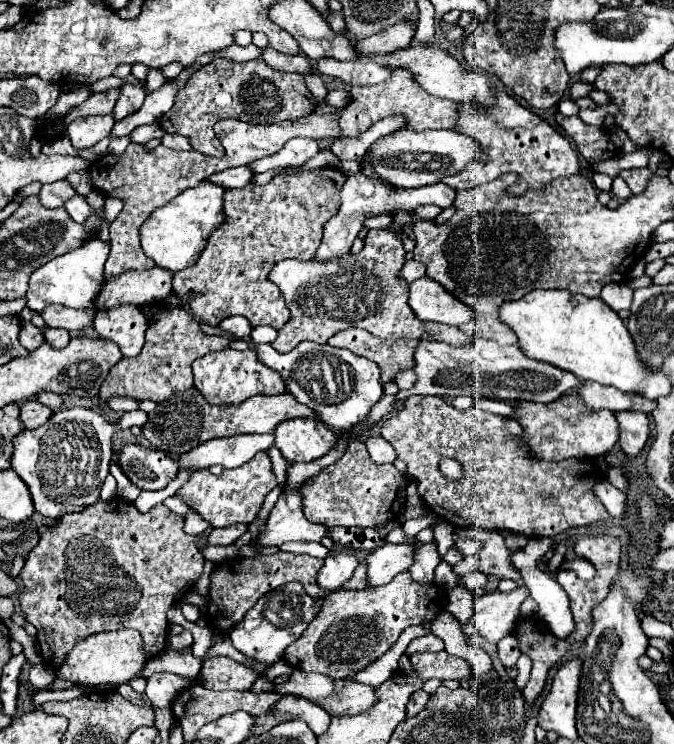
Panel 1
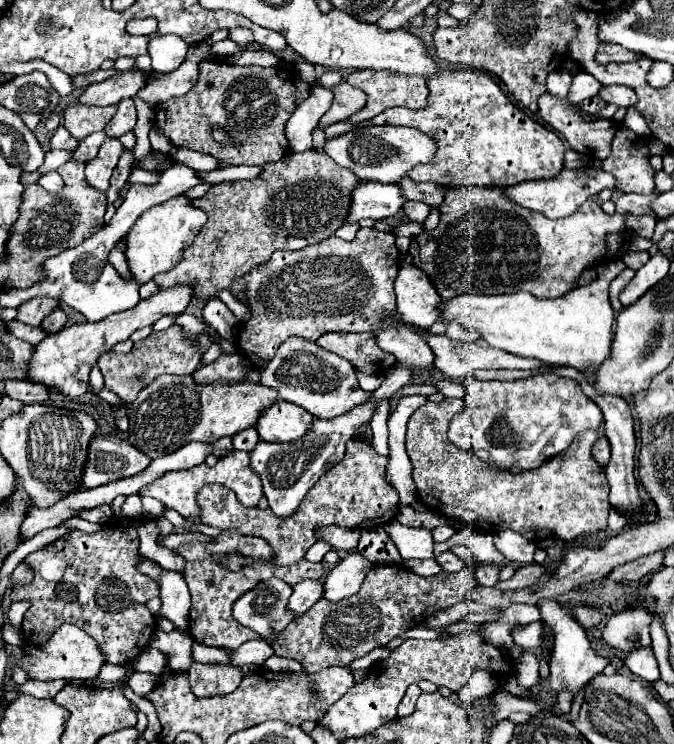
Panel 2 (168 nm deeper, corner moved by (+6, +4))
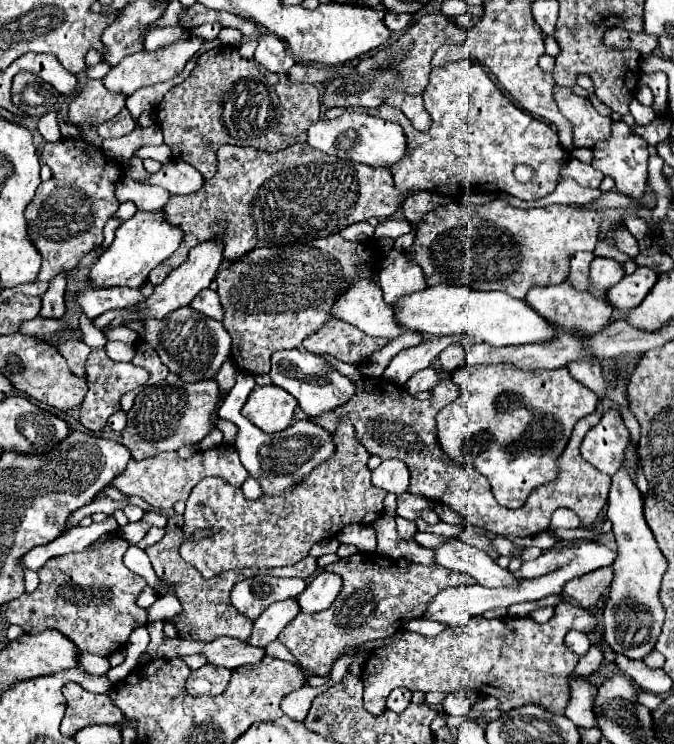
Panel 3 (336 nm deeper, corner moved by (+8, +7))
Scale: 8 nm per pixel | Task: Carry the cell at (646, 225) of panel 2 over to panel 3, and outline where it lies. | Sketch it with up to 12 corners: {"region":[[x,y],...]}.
{"region":[[572,180],[536,201],[523,201],[500,193],[499,198],[519,208],[550,204],[590,204],[598,200],[598,190],[588,190]]}

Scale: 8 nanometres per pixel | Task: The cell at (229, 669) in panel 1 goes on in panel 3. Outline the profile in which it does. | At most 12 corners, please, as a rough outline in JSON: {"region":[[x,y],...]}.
{"region":[[204,664],[192,670],[186,692],[218,696],[232,670]]}

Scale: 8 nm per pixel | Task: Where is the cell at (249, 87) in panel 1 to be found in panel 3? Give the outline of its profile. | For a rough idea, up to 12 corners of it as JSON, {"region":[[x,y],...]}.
{"region":[[204,52],[156,106],[174,160],[208,180],[222,144],[306,142],[318,88]]}

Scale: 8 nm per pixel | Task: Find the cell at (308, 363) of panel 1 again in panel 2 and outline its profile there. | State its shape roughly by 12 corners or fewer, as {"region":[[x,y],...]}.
{"region":[[290,337],[262,385],[316,419],[366,401],[342,357]]}

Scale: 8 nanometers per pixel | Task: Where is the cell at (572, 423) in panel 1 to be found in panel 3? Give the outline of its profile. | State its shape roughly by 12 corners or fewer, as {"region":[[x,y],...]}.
{"region":[[568,368],[452,372],[438,442],[520,508],[598,398]]}

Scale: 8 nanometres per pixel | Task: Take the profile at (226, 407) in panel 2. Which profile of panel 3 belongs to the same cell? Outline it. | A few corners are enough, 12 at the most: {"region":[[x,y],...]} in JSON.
{"region":[[220,386],[142,388],[122,444],[134,460],[198,444],[216,428]]}

